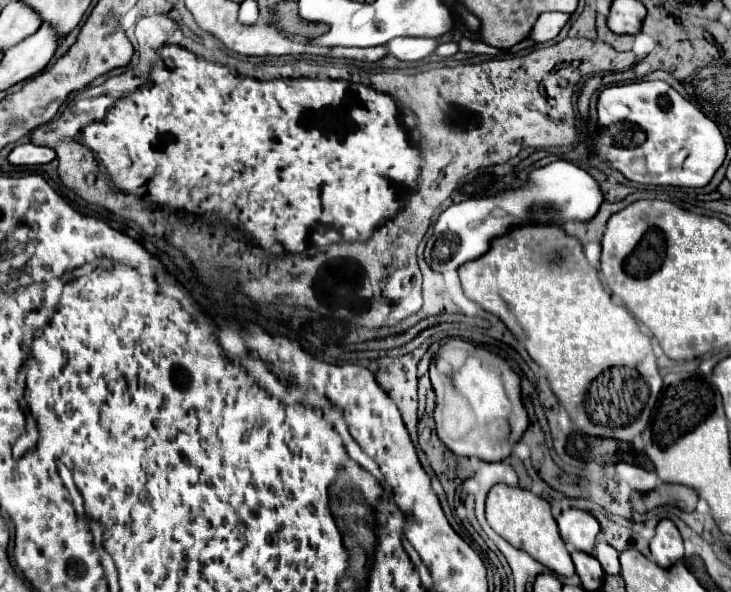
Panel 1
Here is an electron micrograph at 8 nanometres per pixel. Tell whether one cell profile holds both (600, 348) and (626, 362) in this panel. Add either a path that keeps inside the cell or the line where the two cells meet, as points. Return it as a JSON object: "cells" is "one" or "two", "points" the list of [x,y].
{"cells":"one","points":[[616,355]]}

